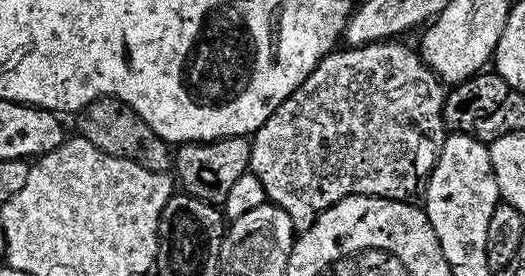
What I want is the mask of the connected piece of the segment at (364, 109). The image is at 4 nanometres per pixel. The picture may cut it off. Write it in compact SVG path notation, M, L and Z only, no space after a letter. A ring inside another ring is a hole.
M386 41L372 43L369 47L341 50L334 50L327 58L321 60L321 64L314 69L311 77L307 77L305 84L287 101L283 101L283 105L279 105L276 113L257 130L256 135L251 139L253 145L249 162L251 174L262 182L268 202L274 207L283 209L283 213L291 217L293 230L297 233L310 231L317 223L317 216L352 195L369 195L372 199L393 199L397 203L416 204L428 188L433 169L437 166L439 144L447 131L445 125L446 84L442 83L441 78L425 64L424 59L414 48L412 51L411 48L404 47L401 41Z

